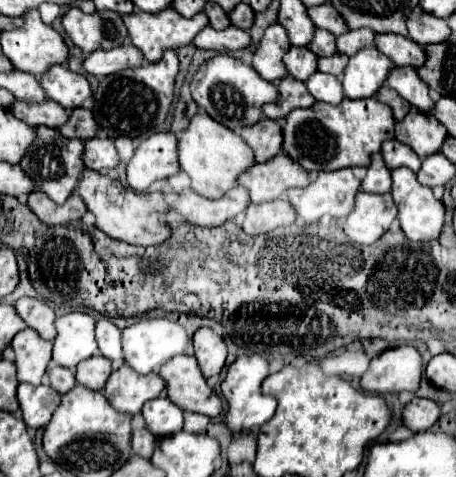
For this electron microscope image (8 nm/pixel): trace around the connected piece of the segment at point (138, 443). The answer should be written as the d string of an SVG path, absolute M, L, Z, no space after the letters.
M146 428L132 432L132 452L136 456L150 458L152 450L154 450L154 444L156 444L156 438Z

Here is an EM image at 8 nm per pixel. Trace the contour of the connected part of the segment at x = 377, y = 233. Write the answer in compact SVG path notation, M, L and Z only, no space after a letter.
M356 194L356 208L348 216L344 232L356 244L374 244L398 216L392 194Z

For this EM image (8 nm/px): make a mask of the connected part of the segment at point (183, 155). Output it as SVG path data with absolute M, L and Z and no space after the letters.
M200 110L192 118L188 130L184 130L178 138L180 168L190 176L192 190L204 198L222 198L230 188L236 186L238 176L248 172L254 164L252 148L230 128L218 124L208 114L204 114L204 110Z

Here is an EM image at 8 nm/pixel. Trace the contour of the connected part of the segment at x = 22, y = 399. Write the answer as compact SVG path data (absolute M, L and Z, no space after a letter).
M42 382L38 388L32 384L20 384L16 396L22 410L22 420L30 428L46 426L54 408L60 404L60 394L56 394L48 382Z

